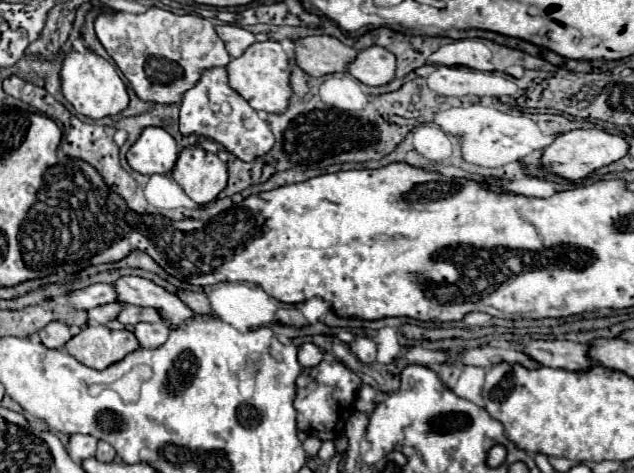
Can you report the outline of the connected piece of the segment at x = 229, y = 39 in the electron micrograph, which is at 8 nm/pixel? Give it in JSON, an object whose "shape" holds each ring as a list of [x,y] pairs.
{"shape":[[[219,25],[217,35],[225,43],[225,49],[233,59],[241,57],[245,53],[245,49],[255,43],[255,35],[243,27],[237,27],[237,25]]]}

